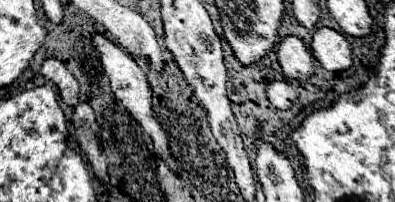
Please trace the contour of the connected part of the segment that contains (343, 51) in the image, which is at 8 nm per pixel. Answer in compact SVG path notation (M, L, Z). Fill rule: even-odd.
M329 27L317 29L317 33L313 35L313 41L311 41L311 51L313 51L315 59L327 71L333 71L333 73L345 71L353 63L349 41L339 31L329 29Z

